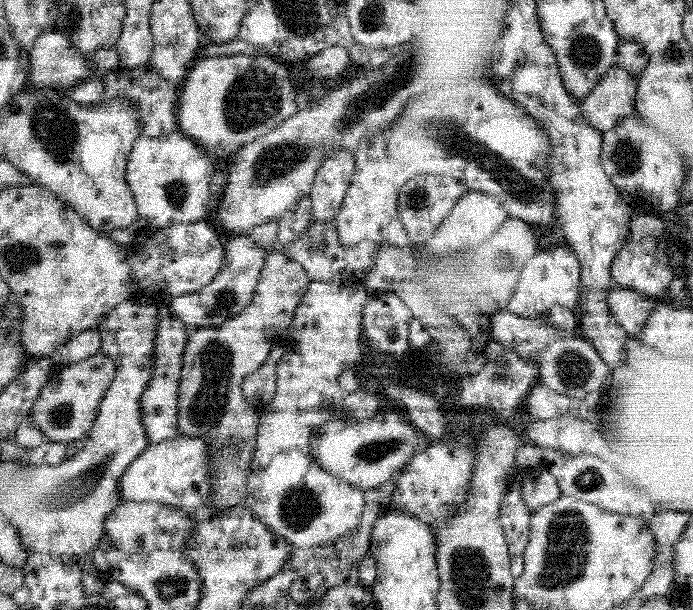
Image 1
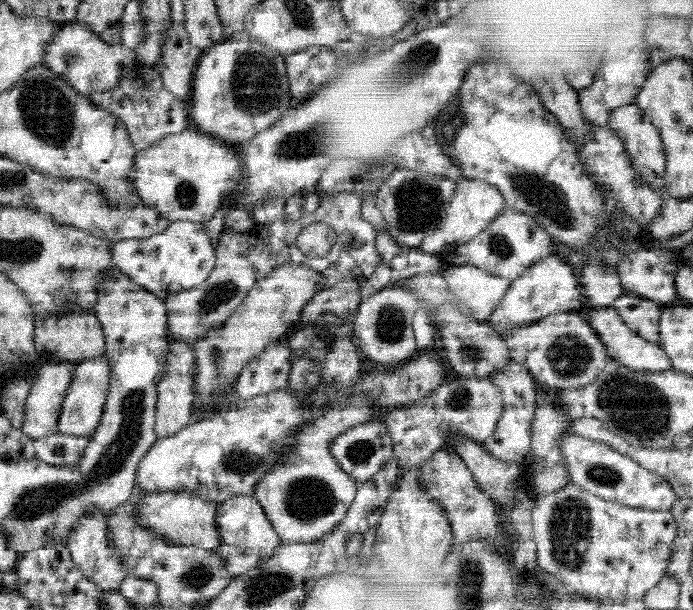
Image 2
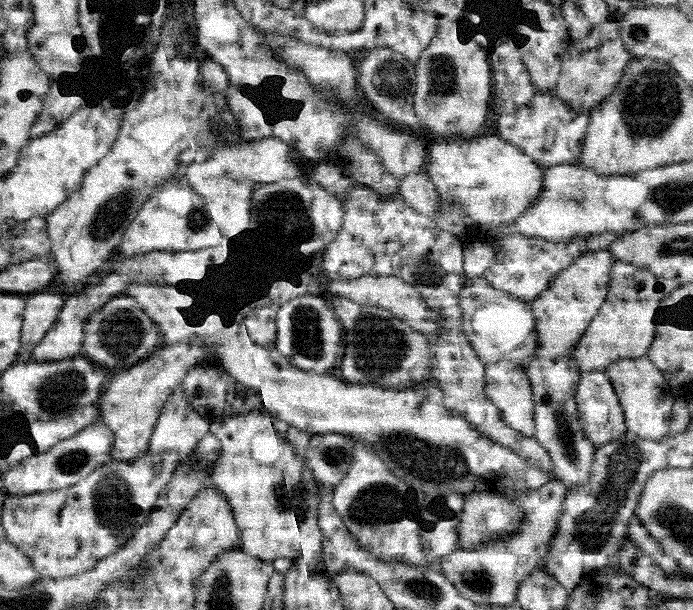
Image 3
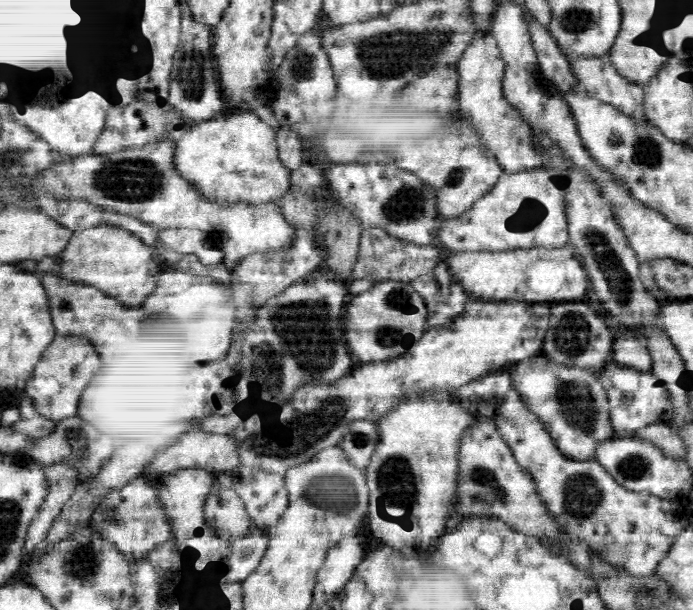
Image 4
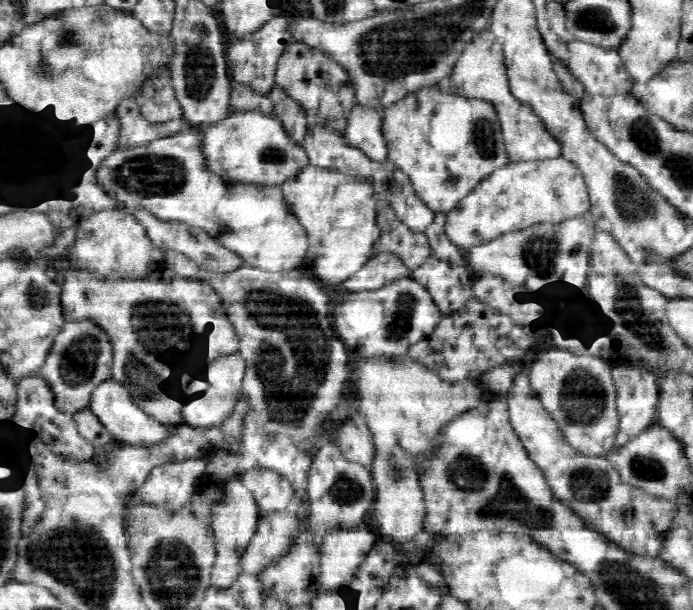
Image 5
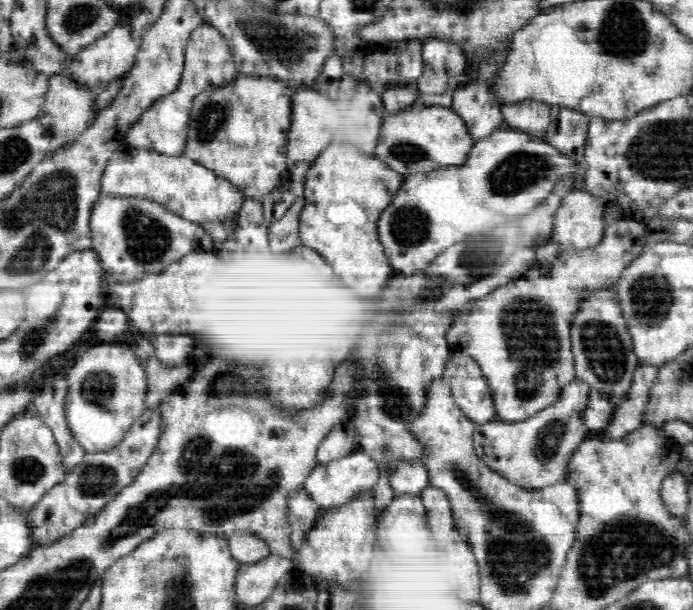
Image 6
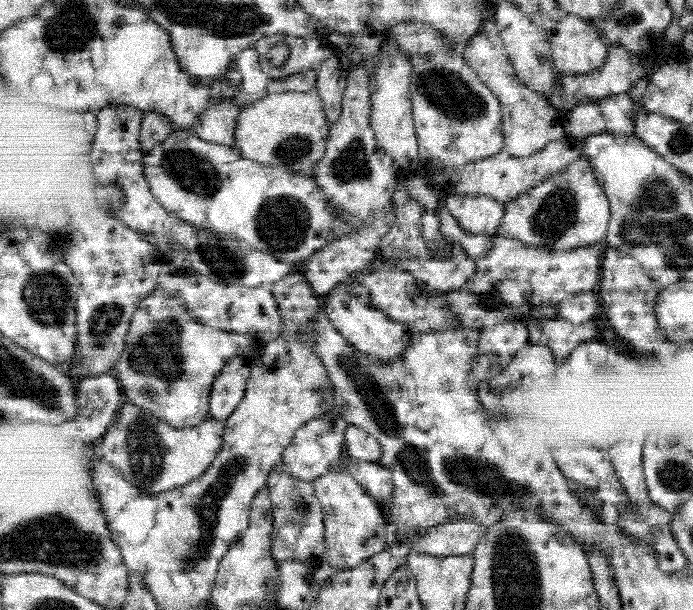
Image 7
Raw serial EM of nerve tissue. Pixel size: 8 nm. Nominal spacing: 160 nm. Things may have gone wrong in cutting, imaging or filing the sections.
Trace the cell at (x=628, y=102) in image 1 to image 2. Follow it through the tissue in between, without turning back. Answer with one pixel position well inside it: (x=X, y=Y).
(x=626, y=64)

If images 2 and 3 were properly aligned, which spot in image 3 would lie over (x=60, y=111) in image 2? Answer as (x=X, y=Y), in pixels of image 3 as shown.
(x=634, y=121)

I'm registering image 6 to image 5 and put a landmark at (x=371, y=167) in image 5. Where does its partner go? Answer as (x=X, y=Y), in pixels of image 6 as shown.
(x=321, y=167)

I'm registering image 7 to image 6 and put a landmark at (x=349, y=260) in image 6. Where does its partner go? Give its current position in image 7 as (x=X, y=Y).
(x=343, y=260)

